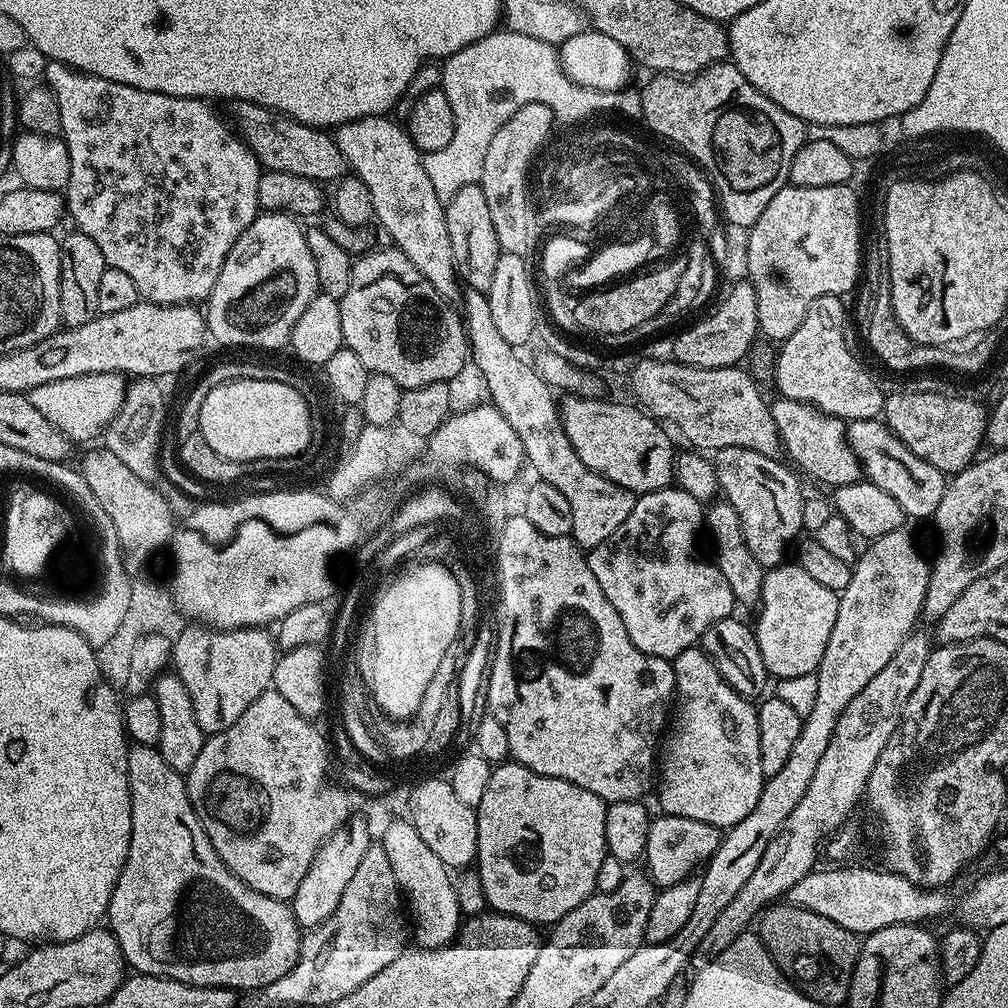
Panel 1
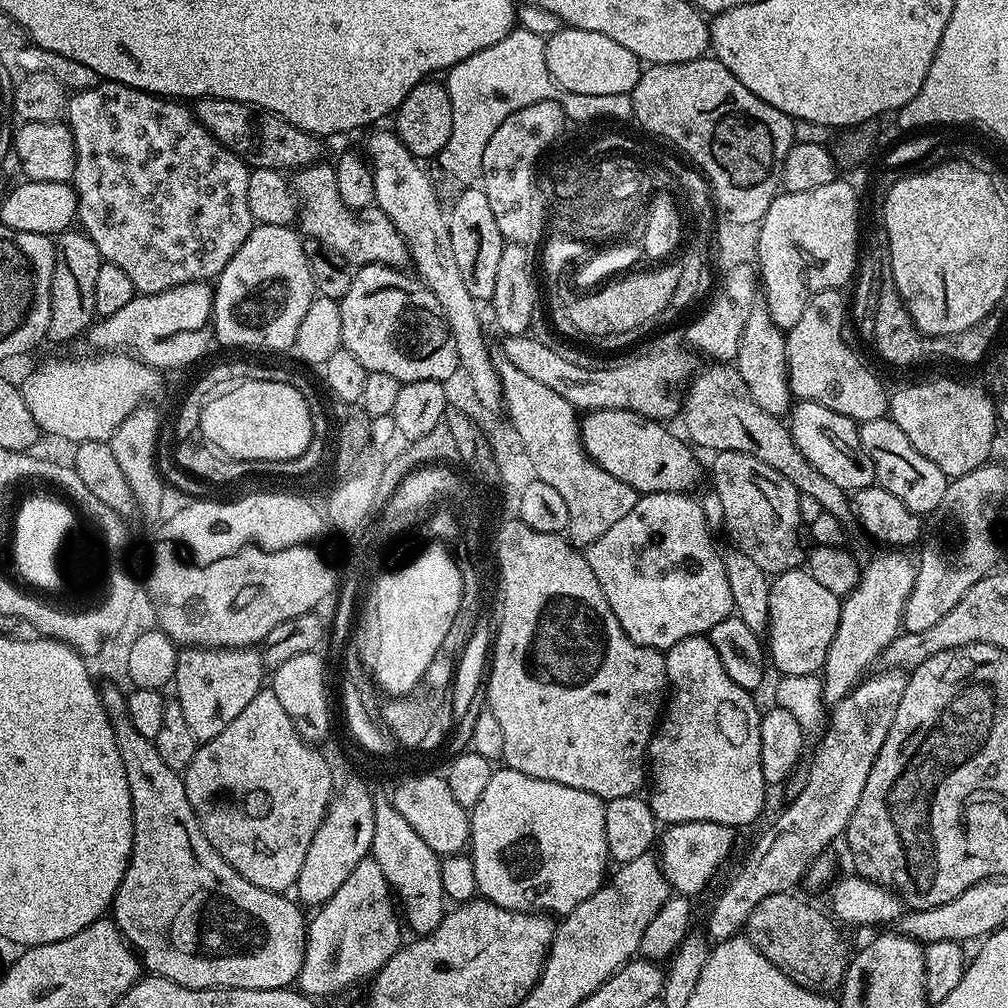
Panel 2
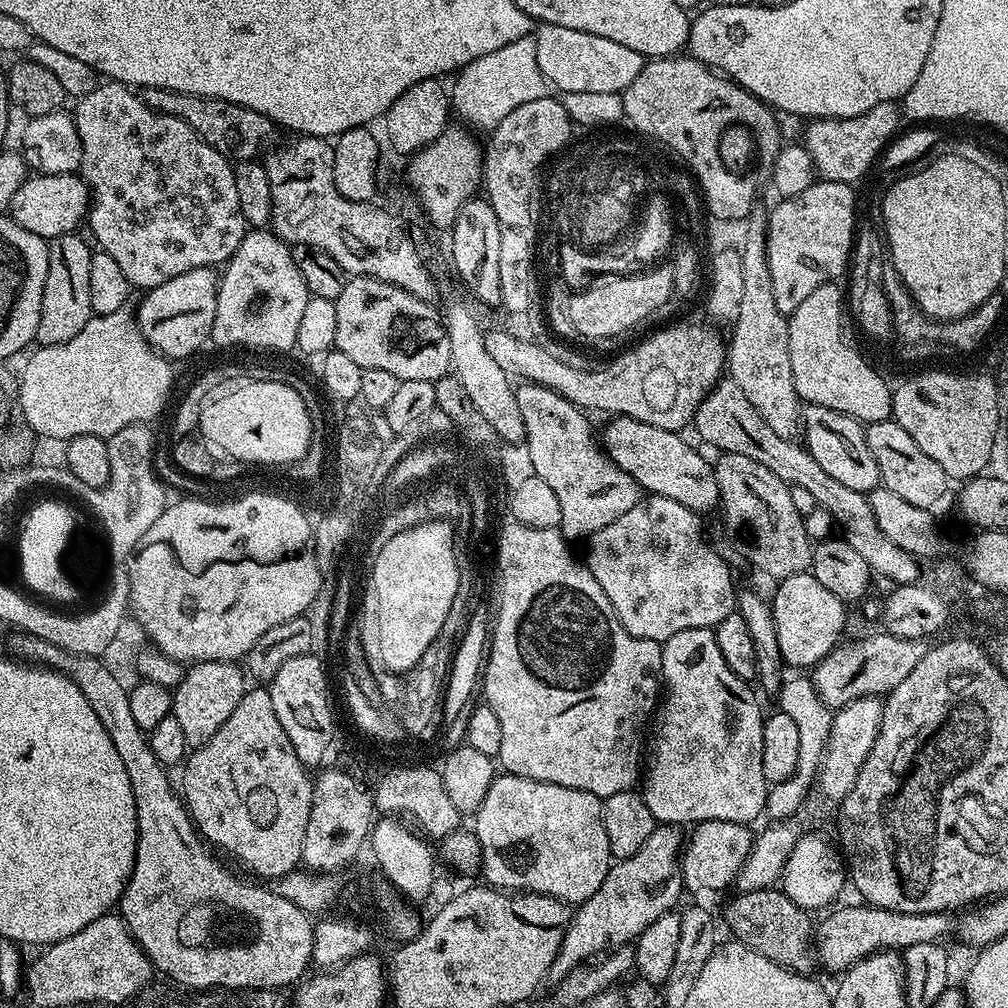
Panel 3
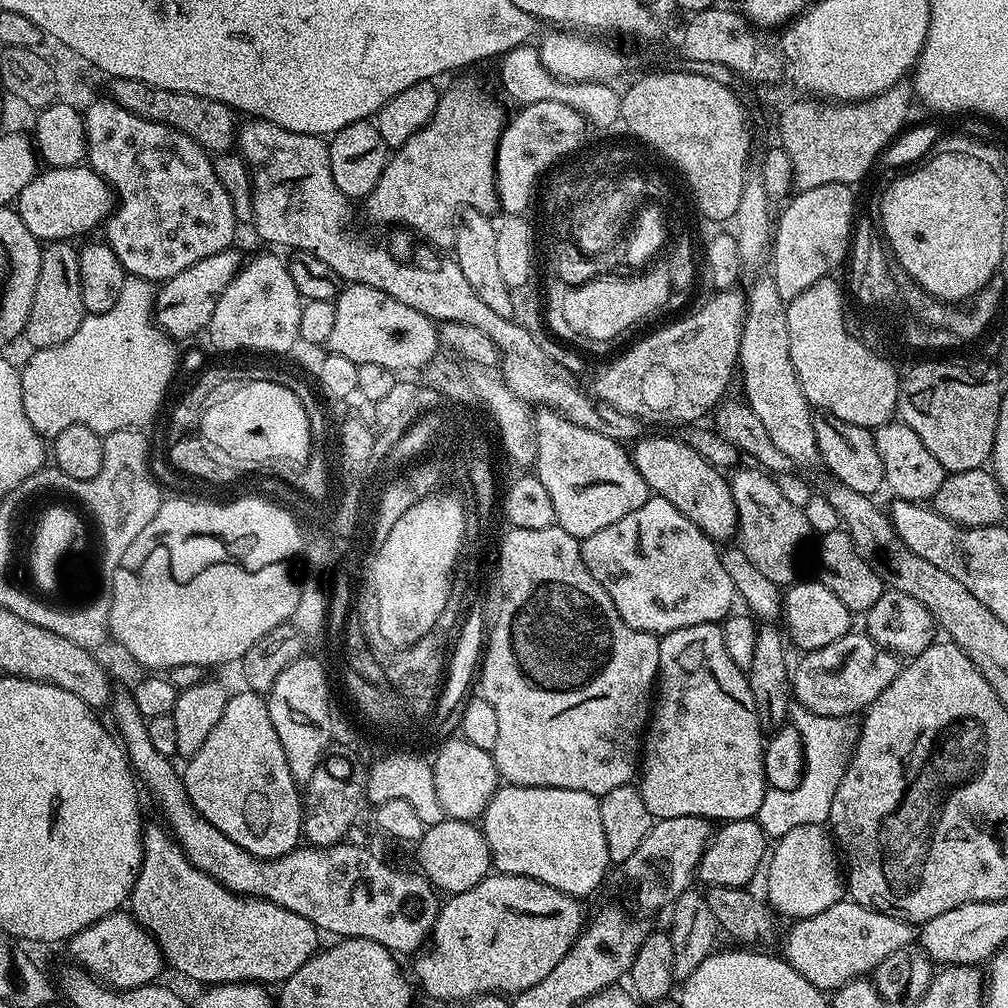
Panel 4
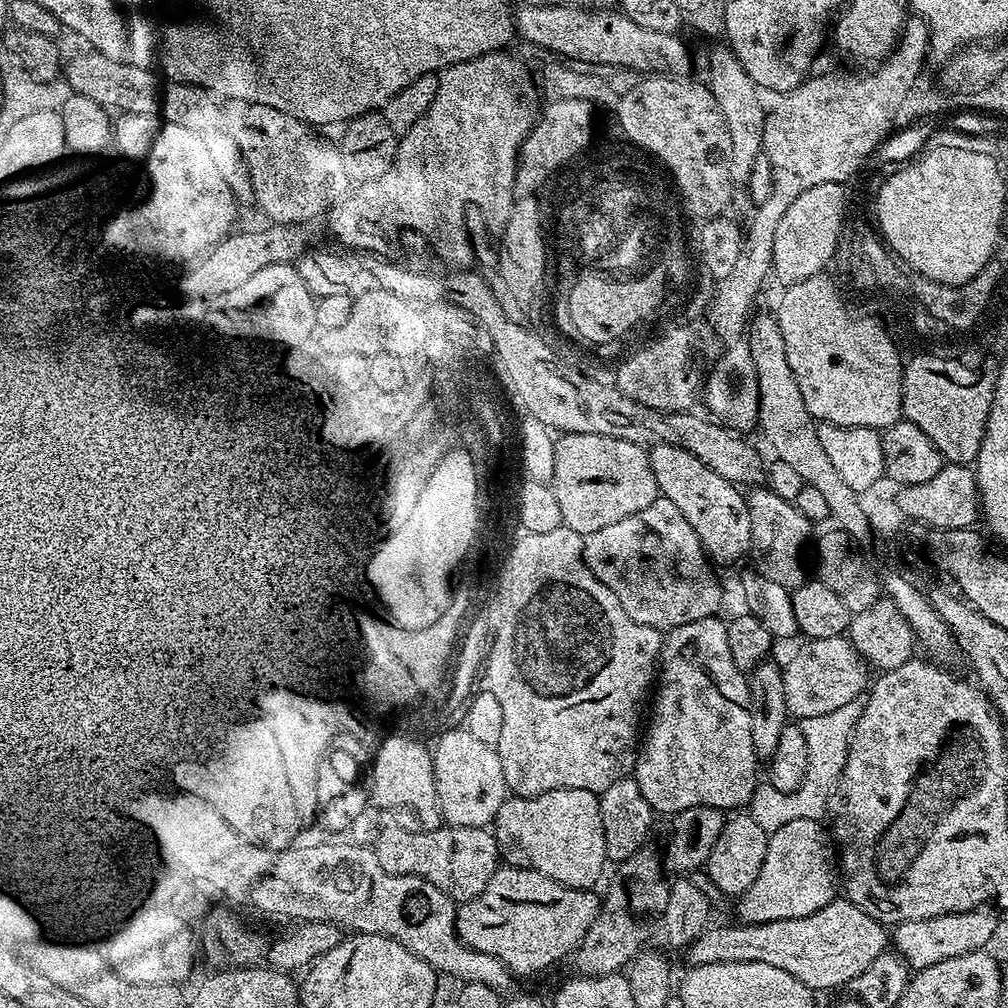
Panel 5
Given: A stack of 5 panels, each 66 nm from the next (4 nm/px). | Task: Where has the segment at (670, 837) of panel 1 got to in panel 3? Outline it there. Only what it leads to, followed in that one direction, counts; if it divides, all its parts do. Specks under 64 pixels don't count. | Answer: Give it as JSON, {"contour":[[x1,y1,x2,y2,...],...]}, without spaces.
{"contour":[[702,820,691,829,692,837,687,837,680,857,680,874,684,878,685,889,692,892,716,892,735,881,737,874,742,870,746,858,752,849,754,839,753,829,746,824,726,822,725,820]]}

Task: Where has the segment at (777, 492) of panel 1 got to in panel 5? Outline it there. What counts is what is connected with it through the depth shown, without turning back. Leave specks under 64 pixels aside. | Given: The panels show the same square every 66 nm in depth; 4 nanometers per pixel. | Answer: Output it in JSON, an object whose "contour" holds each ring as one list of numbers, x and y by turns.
{"contour":[[756,486,747,493,748,509,750,510,750,526,752,527,751,551,756,552,760,559,758,571,779,586,794,590,802,586,806,579,804,573,804,551,809,551,810,541,813,539,813,521,807,520,795,503,778,498,767,486]]}

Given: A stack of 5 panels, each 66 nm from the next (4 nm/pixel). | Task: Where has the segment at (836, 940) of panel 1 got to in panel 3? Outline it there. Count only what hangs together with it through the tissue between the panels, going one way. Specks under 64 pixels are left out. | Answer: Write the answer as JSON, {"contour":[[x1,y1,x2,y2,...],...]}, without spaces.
{"contour":[[779,887,759,888,753,892,741,892,733,895,724,920,728,923,731,939,750,946,762,958,770,958,778,966,791,972,811,973,814,968,814,956,810,951,810,941,814,936,814,920,805,909,798,907]]}

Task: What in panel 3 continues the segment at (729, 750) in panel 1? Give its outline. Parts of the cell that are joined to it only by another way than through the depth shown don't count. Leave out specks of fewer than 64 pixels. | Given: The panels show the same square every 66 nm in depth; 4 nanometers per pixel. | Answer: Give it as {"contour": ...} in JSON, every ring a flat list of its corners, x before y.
{"contour":[[710,628,682,630,674,634,674,638,663,641,660,674,666,695,658,712,660,729,656,732,652,761,646,764,644,788,642,784,642,795,646,806,650,806,650,814,660,824,677,826,695,826,702,820,751,825,752,820,765,811,770,787,762,774,765,713,760,712,760,704,752,693,753,685,738,678,738,674,726,666,726,658,722,658,722,650,718,650,715,631]]}

